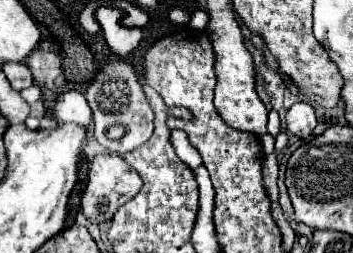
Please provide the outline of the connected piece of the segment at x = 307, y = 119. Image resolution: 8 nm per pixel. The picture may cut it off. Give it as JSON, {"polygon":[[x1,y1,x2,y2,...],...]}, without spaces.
{"polygon":[[296,102,290,106,290,110,286,112,286,126,288,130,300,138,300,140,308,140,312,136,312,130,316,128,316,114,314,108,306,102]]}

